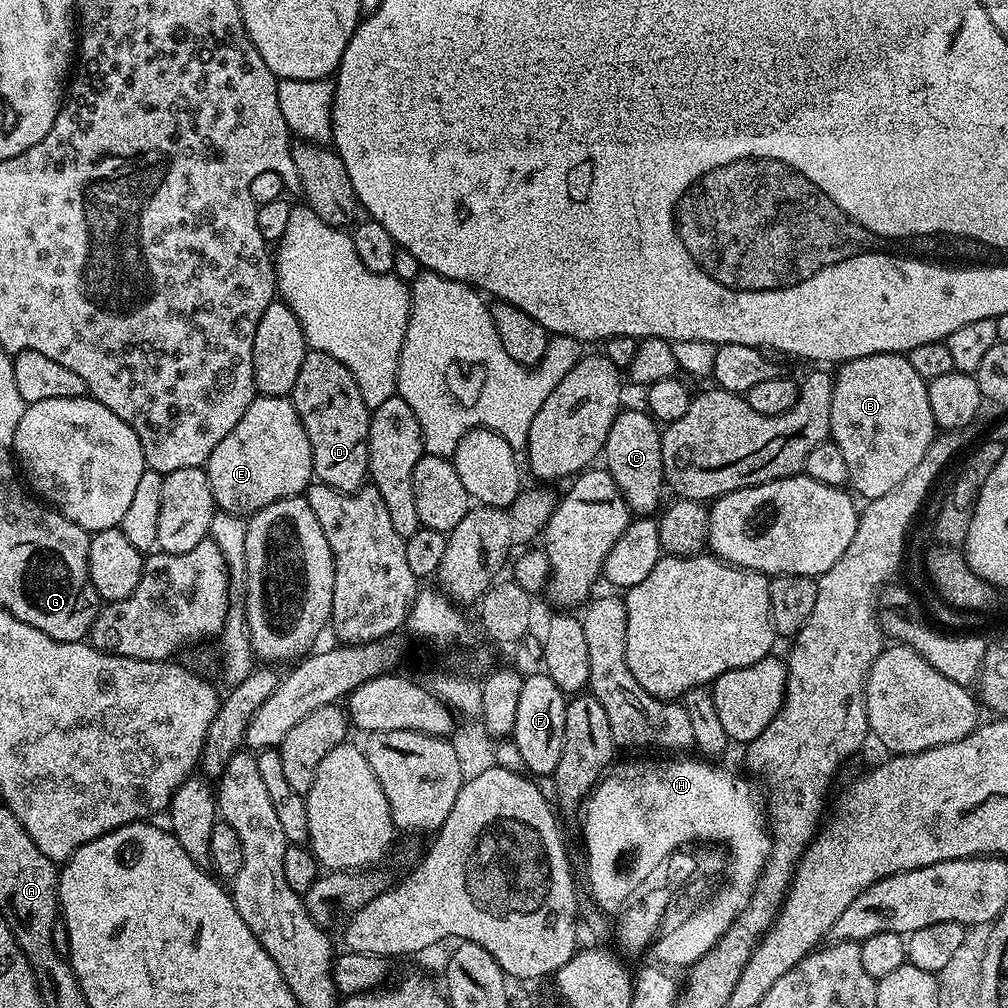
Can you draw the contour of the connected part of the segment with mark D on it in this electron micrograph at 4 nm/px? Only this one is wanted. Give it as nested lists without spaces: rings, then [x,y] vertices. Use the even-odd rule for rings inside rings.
[[[305,351],[302,370],[290,397],[294,410],[310,438],[315,479],[340,492],[365,487],[368,475],[368,422],[370,410],[362,402],[360,388],[342,362],[325,352]]]

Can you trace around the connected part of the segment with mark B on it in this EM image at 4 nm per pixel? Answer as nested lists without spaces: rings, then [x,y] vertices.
[[[895,352],[845,360],[837,368],[832,381],[830,438],[846,458],[855,495],[864,496],[865,501],[882,498],[922,462],[922,454],[938,434],[934,414],[930,414],[928,385],[910,366],[907,355]]]

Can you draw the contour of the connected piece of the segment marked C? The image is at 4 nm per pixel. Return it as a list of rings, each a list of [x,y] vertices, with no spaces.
[[[623,409],[611,426],[602,453],[604,466],[618,485],[631,513],[646,518],[659,509],[662,490],[665,489],[661,454],[662,432],[647,411]]]

